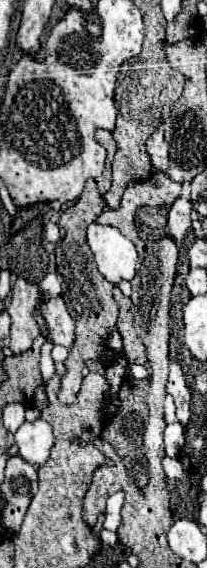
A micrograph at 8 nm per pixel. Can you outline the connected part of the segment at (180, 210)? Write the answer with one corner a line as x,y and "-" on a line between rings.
179,198
173,202
173,206
169,208
169,222
167,222
167,234
169,238
175,240
177,246
183,244
183,238
187,234
187,230
191,228
191,202
187,198

